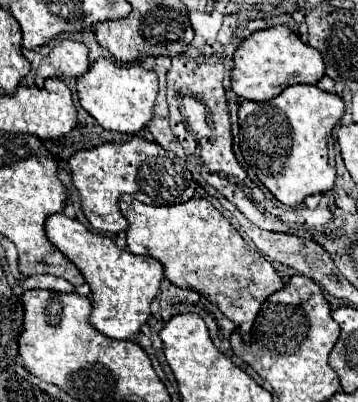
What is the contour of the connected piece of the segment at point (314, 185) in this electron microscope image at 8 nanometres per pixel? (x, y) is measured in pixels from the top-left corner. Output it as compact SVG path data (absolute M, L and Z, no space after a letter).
M294 84L266 102L240 102L238 122L242 156L278 202L284 206L300 206L306 196L326 192L334 186L336 170L334 160L328 158L328 146L332 130L342 114L342 98L314 84Z

